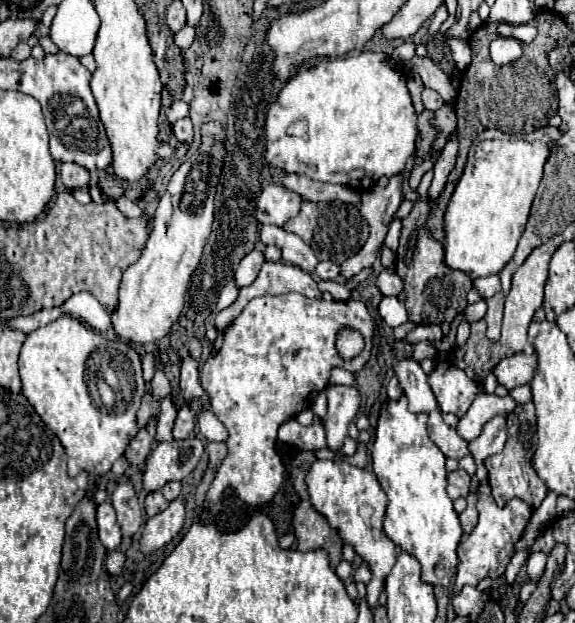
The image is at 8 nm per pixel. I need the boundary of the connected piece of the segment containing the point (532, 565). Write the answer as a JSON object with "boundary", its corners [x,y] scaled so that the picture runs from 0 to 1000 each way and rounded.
{"boundary":[[[930,886],[920,899],[917,899],[917,931],[923,934],[934,934],[944,921],[944,912],[948,912],[948,902],[951,902],[951,892],[944,886]]]}

